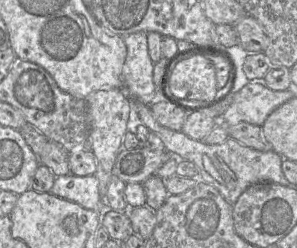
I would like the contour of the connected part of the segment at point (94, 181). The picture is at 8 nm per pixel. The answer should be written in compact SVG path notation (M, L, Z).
M60 175L55 178L51 194L79 204L85 209L95 211L102 217L111 210L99 193L98 179L95 175Z

